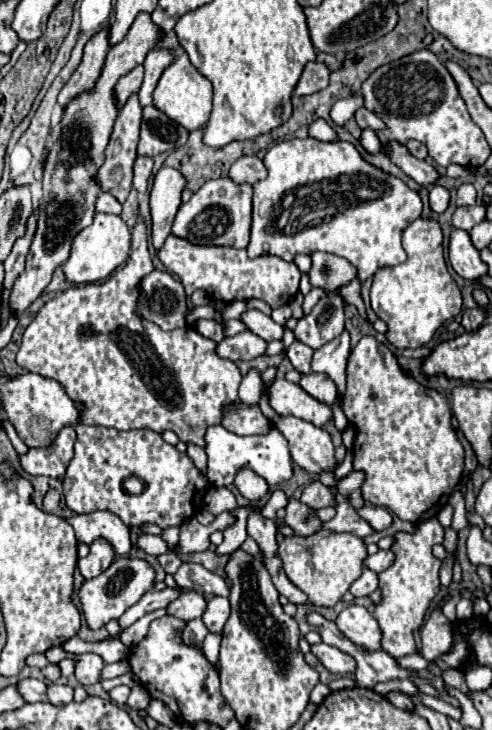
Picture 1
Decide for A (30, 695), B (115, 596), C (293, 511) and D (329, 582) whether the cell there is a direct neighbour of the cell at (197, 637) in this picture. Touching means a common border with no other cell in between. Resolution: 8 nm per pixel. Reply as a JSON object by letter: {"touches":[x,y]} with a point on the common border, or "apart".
{"A":"apart","B":"apart","C":"apart","D":"apart"}

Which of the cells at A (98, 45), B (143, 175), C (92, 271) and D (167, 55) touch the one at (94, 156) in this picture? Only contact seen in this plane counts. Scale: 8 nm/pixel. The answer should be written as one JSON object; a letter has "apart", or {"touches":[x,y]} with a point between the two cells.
{"A":{"touches":[95,80]},"B":"apart","C":{"touches":[75,237]},"D":{"touches":[147,53]}}

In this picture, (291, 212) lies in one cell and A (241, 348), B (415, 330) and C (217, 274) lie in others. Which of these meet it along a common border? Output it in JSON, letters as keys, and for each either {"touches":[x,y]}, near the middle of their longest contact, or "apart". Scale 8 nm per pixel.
{"A":"apart","B":{"touches":[402,246]},"C":{"touches":[267,254]}}

